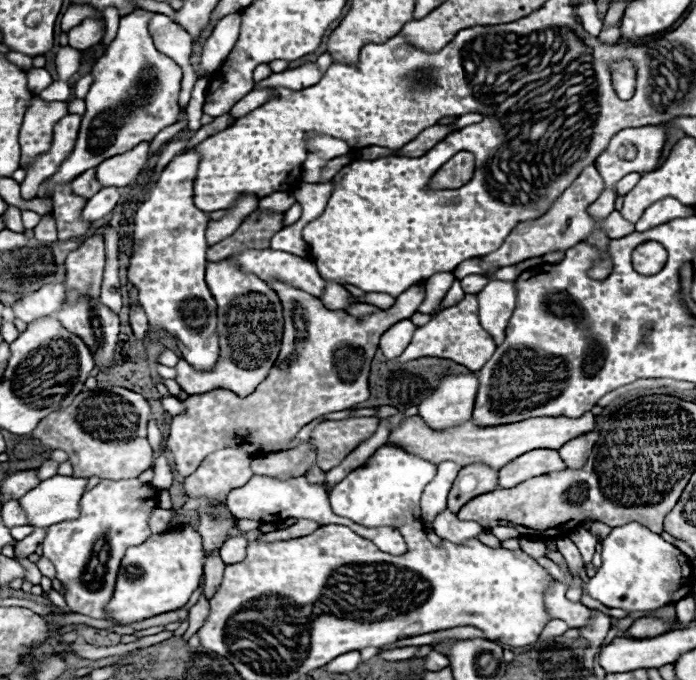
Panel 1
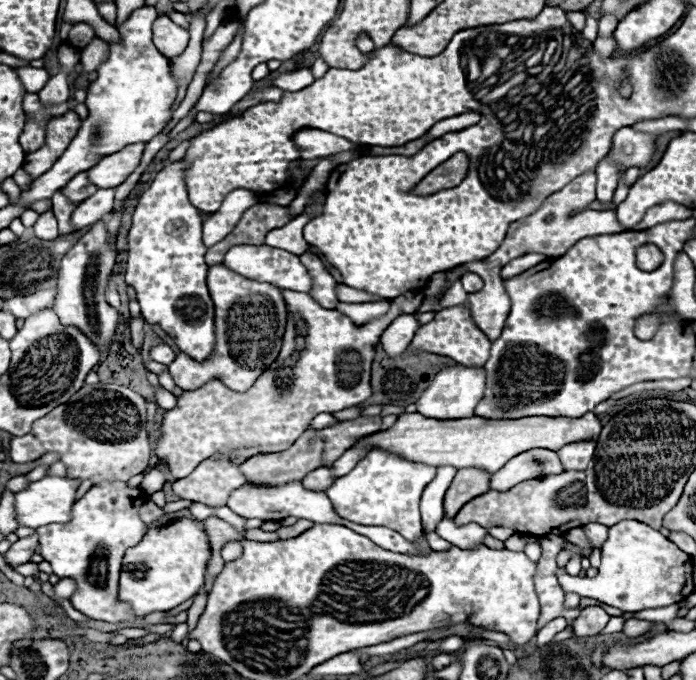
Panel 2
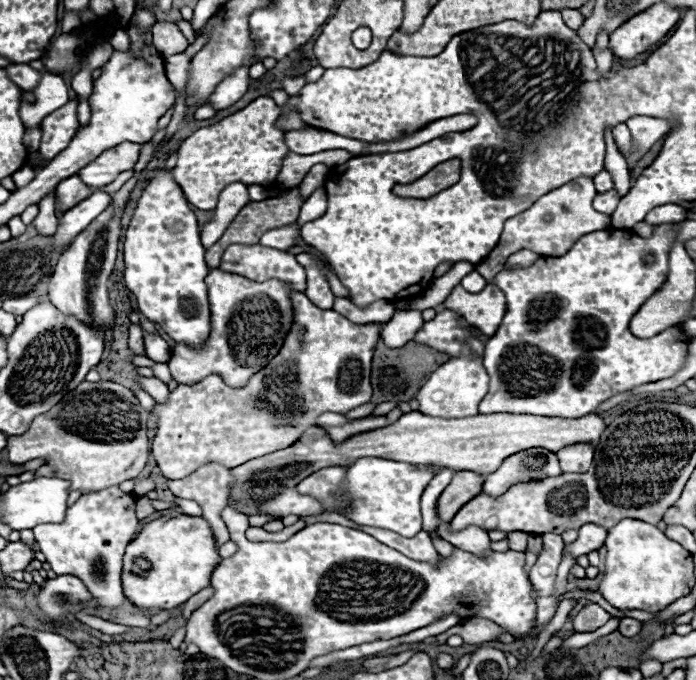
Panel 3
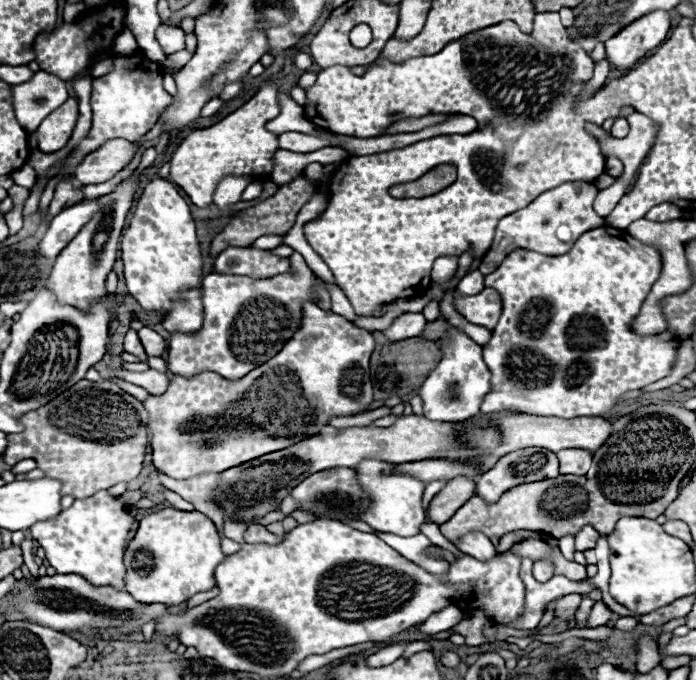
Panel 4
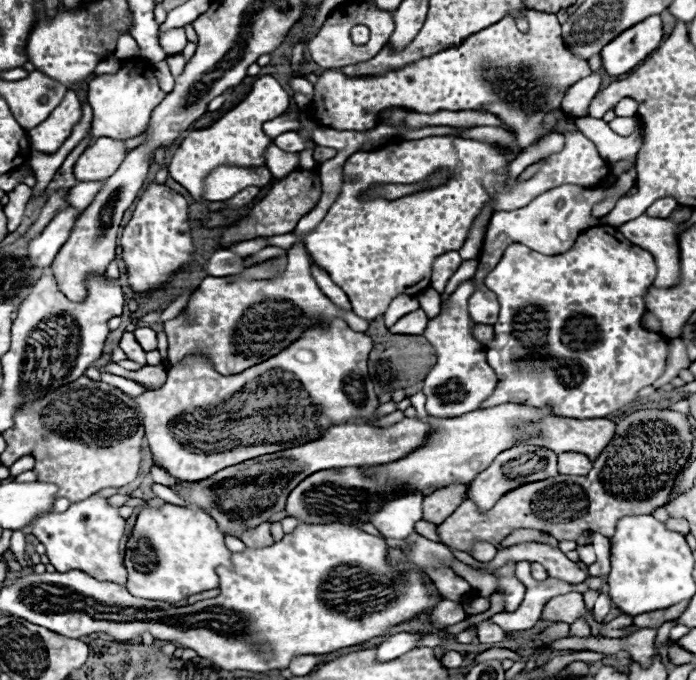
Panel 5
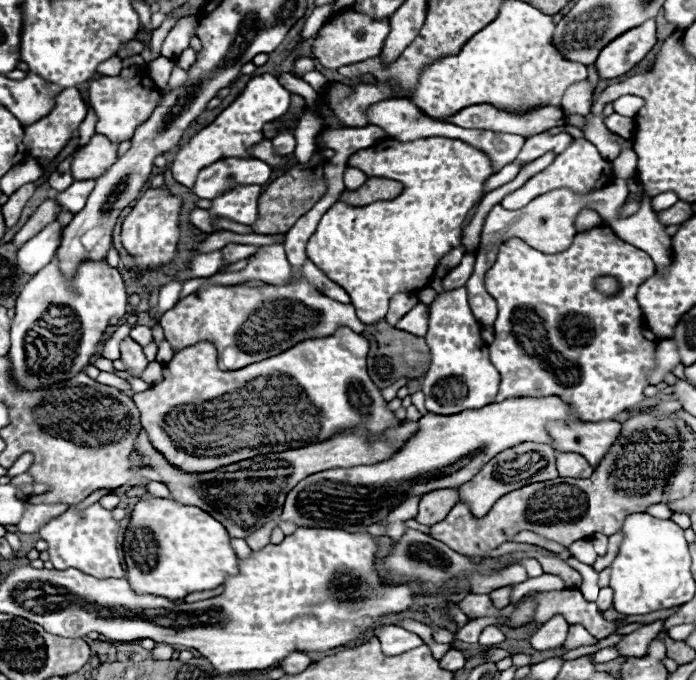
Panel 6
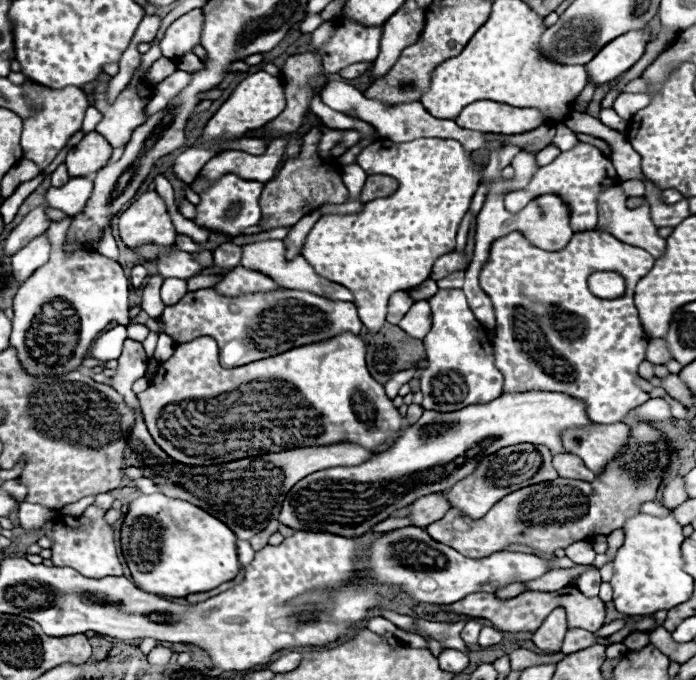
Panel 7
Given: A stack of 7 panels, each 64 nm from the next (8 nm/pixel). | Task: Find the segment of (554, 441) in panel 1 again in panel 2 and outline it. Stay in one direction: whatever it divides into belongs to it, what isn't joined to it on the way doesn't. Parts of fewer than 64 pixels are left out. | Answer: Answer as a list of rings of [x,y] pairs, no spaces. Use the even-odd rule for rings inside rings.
[[[418,412],[412,414],[400,414],[396,424],[384,432],[376,432],[370,436],[360,438],[356,444],[368,444],[370,450],[384,450],[396,456],[402,456],[404,460],[414,460],[420,464],[430,464],[430,466],[454,466],[454,468],[480,468],[484,472],[496,472],[506,464],[506,460],[532,450],[532,448],[546,448],[558,452],[562,446],[580,442],[580,440],[596,440],[600,436],[602,424],[596,418],[594,412],[582,416],[580,420],[550,420],[548,416],[526,416],[526,418],[502,418],[502,420],[490,420],[482,416],[472,416],[472,418],[460,418],[460,420],[434,420],[420,416]]]

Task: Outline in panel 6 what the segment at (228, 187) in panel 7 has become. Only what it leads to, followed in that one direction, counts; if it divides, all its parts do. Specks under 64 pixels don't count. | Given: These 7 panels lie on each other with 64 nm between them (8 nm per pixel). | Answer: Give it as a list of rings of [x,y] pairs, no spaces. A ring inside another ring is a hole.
[[[248,184],[248,186],[234,186],[228,192],[212,198],[212,206],[208,212],[214,218],[228,218],[238,224],[252,226],[258,218],[258,196],[262,193],[262,186]]]

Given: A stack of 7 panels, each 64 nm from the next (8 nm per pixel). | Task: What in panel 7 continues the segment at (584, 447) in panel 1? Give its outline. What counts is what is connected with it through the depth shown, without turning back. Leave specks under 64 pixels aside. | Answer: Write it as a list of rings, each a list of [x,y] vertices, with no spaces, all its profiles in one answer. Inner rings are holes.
[[[562,454],[554,456],[552,460],[554,470],[558,472],[560,478],[570,478],[570,480],[582,480],[582,482],[592,482],[594,474],[586,468],[586,464],[574,456],[574,454]]]

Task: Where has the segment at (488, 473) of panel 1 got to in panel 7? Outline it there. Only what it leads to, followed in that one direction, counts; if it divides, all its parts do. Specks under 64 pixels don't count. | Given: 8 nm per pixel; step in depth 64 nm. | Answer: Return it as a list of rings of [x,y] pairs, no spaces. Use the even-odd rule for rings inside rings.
[[[430,494],[410,504],[410,512],[406,518],[412,522],[412,526],[426,528],[428,524],[440,520],[448,510],[450,510],[448,500],[442,494]]]

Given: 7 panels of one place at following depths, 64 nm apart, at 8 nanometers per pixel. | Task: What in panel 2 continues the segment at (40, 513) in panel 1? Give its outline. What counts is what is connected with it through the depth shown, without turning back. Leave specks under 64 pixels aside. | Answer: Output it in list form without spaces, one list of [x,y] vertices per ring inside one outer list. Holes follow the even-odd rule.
[[[46,476],[30,482],[14,494],[14,512],[18,526],[38,528],[46,524],[62,524],[70,520],[70,508],[78,490],[78,480]]]

